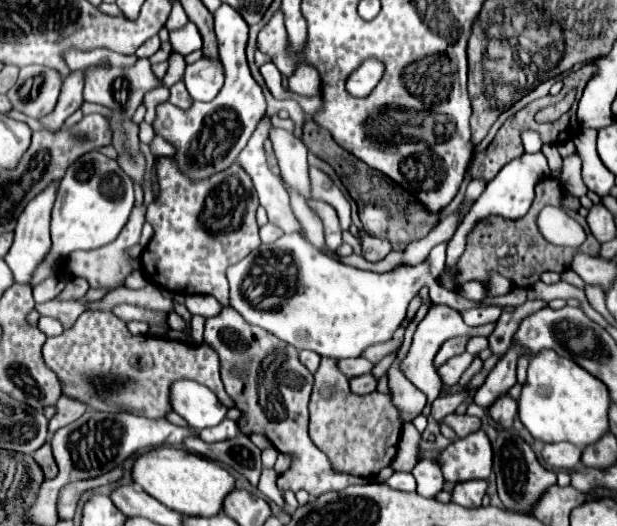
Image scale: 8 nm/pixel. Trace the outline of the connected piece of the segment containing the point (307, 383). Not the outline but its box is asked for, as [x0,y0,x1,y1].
[205,306,367,496]

